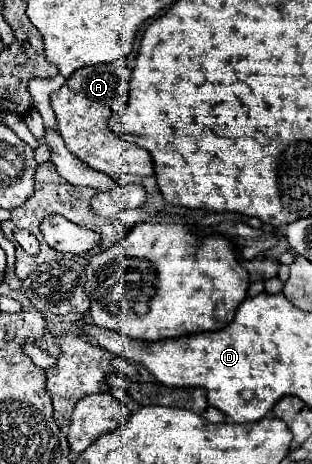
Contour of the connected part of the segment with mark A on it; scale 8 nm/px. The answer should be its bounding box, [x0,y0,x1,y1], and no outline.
[51,63,153,177]

